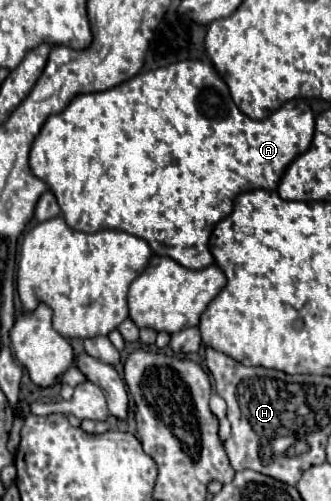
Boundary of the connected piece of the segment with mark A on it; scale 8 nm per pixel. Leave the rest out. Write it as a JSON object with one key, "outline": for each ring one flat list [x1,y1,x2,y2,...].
{"outline":[[183,60,183,62,175,62,169,66,157,68,157,70,139,72,137,76,129,78,127,82,123,82,115,88,103,90,103,92,77,94,67,104,67,108,63,112,53,114,45,120,41,132,37,134,37,138,33,142,29,162,31,162,33,174,37,178,41,178,49,186,49,190,57,196,63,218,73,230,81,230,81,232,99,232,99,230,107,230,107,228,123,230,123,232,129,232,133,236,143,238,153,248,153,252,157,256,169,256,185,268,201,270,201,268,213,264,213,254,209,250,209,236,215,230,217,222,221,222,225,216,229,216,233,212,233,198,241,190,247,190,247,188,249,190,257,190,257,188,277,190,279,180,285,174,289,162,293,162,293,158,297,158,301,152,309,150,309,146,313,142,313,130,315,130,315,114,305,98,295,98,295,100,285,102,279,110,275,110,265,120,251,120,235,106,225,80,219,76,217,68,209,60]]}

